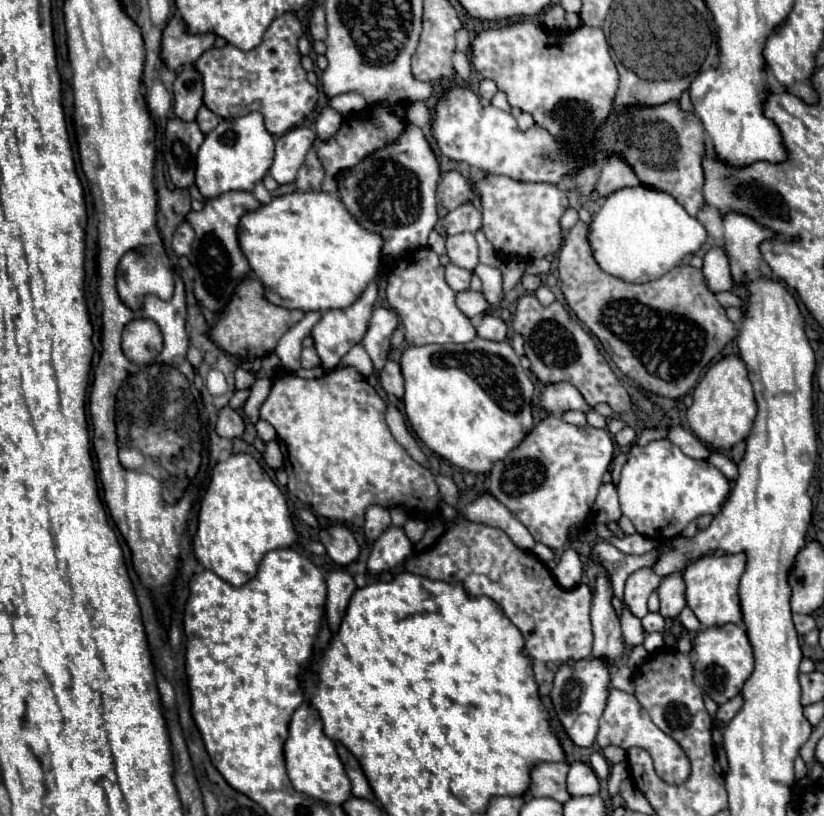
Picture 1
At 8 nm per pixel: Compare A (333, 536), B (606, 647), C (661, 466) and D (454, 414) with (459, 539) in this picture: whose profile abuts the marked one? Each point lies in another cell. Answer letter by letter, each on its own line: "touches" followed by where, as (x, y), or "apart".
A: apart
B: touches (591, 622)
C: apart
D: apart

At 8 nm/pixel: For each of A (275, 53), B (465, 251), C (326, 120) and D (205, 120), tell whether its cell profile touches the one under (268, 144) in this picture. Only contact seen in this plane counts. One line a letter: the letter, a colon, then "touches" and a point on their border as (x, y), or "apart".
A: touches (251, 112)
B: apart
C: apart
D: touches (214, 128)

